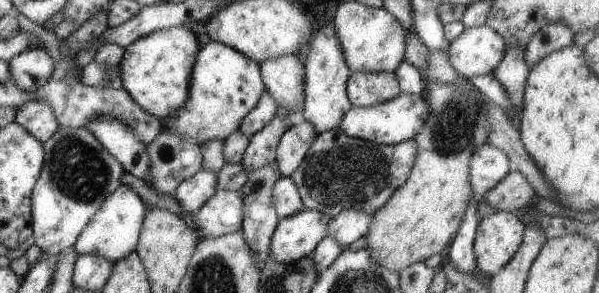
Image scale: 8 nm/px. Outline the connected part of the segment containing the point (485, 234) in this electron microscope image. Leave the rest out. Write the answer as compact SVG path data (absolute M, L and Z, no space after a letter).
M497 211L482 218L473 244L479 270L493 276L506 266L520 248L524 230L524 223L510 211Z

